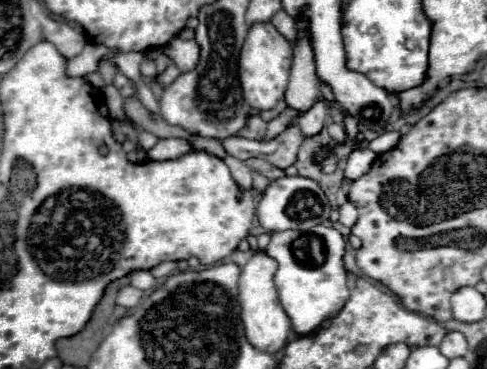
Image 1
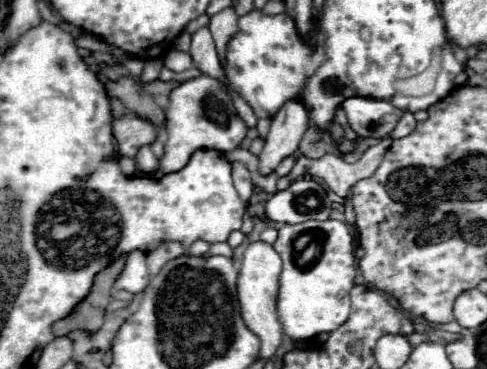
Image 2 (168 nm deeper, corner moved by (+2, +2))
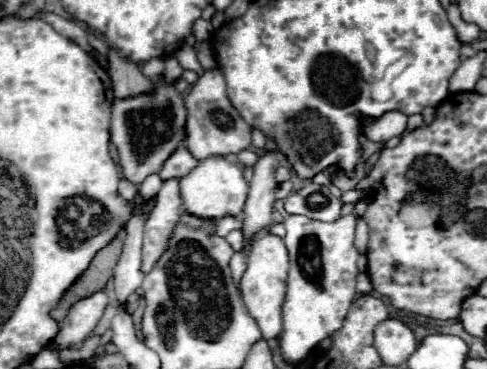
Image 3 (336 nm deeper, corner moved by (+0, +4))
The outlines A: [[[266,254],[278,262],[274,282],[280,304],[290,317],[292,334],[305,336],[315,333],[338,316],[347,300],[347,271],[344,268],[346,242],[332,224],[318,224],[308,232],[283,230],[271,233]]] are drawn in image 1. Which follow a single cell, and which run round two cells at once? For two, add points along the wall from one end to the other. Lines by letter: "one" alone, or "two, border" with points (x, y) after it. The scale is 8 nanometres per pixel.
A: one

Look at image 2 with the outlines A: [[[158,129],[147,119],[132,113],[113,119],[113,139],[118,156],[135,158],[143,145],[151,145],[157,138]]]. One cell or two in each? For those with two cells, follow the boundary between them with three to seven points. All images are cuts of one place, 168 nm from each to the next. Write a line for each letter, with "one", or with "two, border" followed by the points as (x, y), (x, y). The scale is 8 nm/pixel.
A: one

